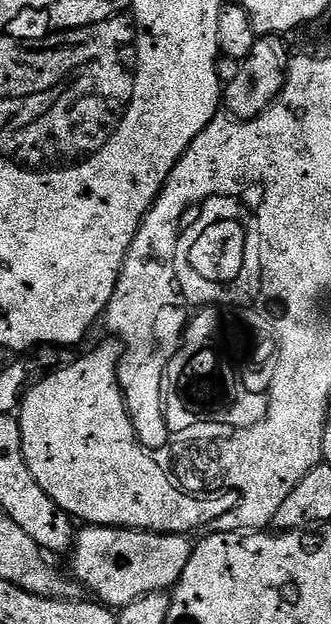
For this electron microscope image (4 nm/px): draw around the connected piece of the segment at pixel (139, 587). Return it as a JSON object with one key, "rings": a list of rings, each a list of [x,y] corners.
{"rings":[[[101,525],[82,529],[76,549],[78,560],[73,564],[76,579],[111,608],[122,608],[149,593],[170,589],[182,576],[189,560],[191,546],[183,542],[184,537],[178,533],[143,532]]]}

